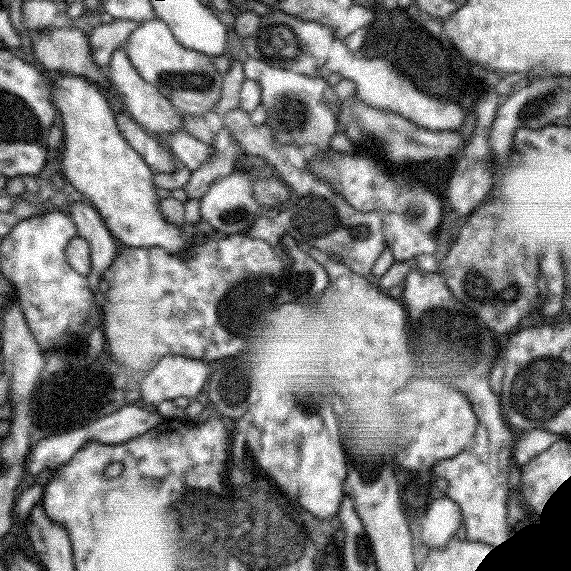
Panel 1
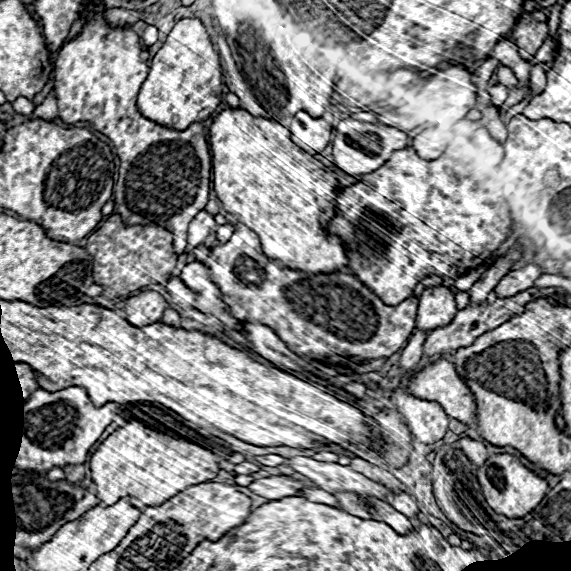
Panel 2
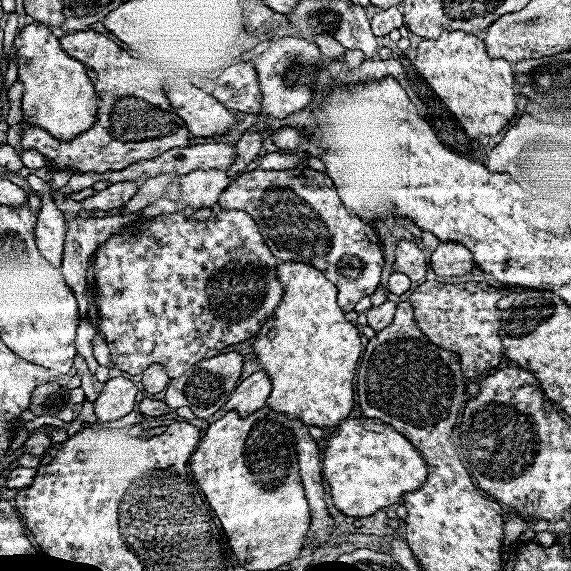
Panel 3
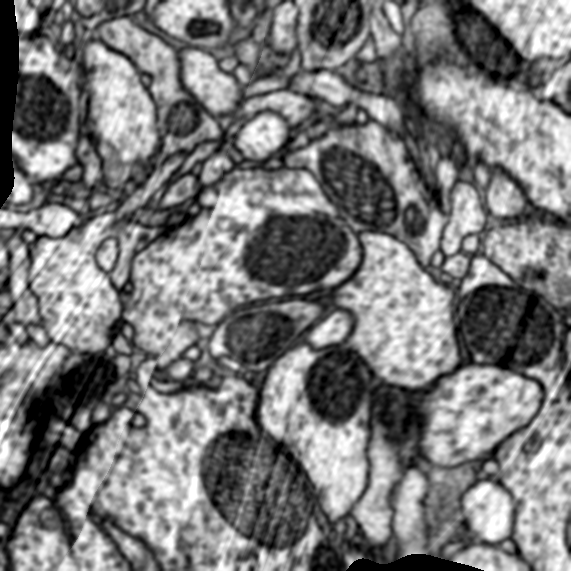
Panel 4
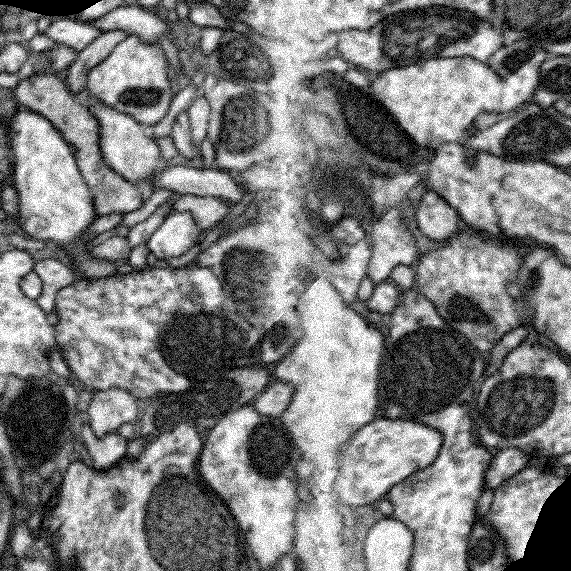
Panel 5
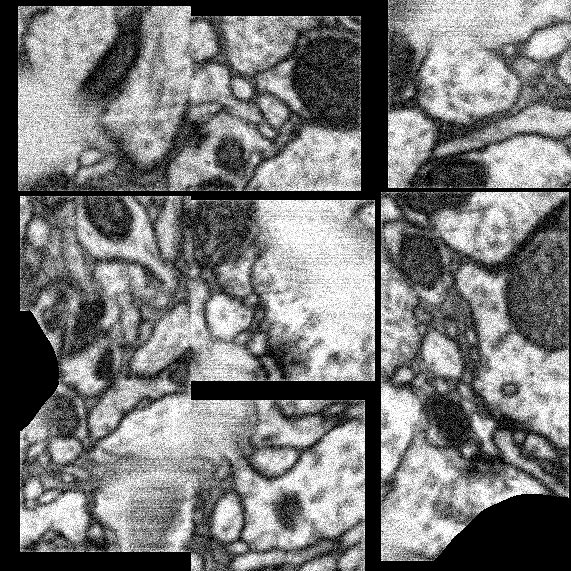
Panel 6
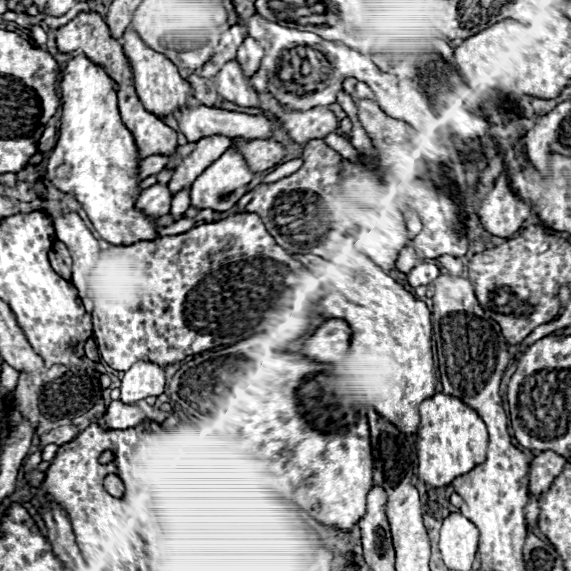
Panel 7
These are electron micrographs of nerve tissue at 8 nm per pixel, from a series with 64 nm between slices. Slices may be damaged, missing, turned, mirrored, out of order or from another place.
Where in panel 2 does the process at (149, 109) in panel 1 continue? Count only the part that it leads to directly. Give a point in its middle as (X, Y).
(439, 380)

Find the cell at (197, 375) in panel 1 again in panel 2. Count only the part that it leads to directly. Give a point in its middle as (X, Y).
(443, 101)

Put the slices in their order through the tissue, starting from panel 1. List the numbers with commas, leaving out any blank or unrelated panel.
1, 7, 5, 4, 6, 3, 2

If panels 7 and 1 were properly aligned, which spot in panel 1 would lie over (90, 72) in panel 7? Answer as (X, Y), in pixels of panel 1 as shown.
(78, 87)

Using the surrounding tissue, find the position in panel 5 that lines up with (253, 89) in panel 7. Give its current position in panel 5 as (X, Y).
(206, 144)

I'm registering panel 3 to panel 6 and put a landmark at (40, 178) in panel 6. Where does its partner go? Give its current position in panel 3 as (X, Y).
(335, 6)

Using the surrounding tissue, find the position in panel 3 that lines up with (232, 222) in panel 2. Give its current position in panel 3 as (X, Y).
(352, 316)

